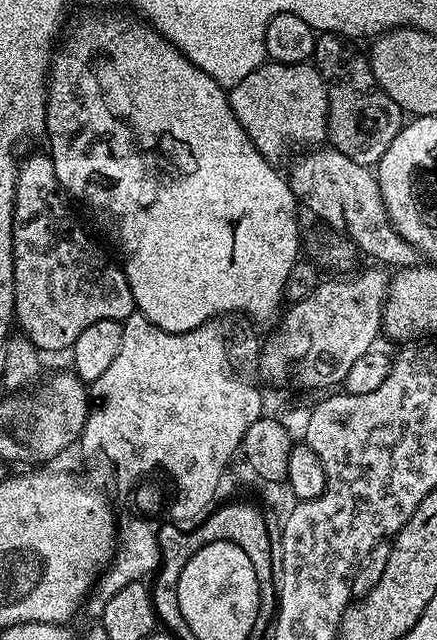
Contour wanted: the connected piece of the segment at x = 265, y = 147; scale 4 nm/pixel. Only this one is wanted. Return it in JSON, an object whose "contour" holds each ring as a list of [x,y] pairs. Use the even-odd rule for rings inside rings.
{"contour":[[[264,61],[260,67],[253,69],[253,73],[249,73],[249,77],[245,77],[245,81],[230,88],[229,102],[249,141],[253,141],[255,148],[273,165],[280,165],[279,163],[283,162],[286,164],[292,158],[291,150],[294,147],[311,149],[327,139],[327,82],[310,62]]]}

